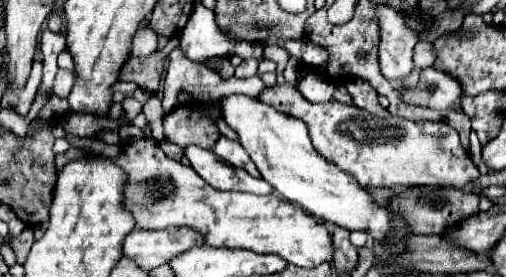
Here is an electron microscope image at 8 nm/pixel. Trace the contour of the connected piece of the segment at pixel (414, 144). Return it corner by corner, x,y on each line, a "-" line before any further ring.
292,83
266,87
258,99
306,121
316,151
320,151
324,159
330,159
330,163
336,163
344,173
350,173
362,187
392,189
398,185
440,185
470,189
472,181
480,177
478,167
460,145
458,133
446,123
408,121
400,117
382,119
356,105
344,105
338,101
310,103

